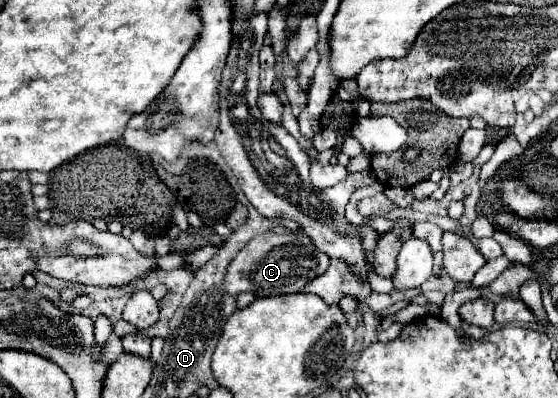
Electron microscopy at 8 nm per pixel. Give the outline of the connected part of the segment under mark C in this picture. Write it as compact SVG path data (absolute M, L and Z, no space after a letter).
M301 229L287 231L283 235L263 233L253 237L229 263L229 269L225 271L225 293L233 293L233 297L247 291L253 291L257 297L299 293L315 277L323 275L327 265L329 257L321 253Z

